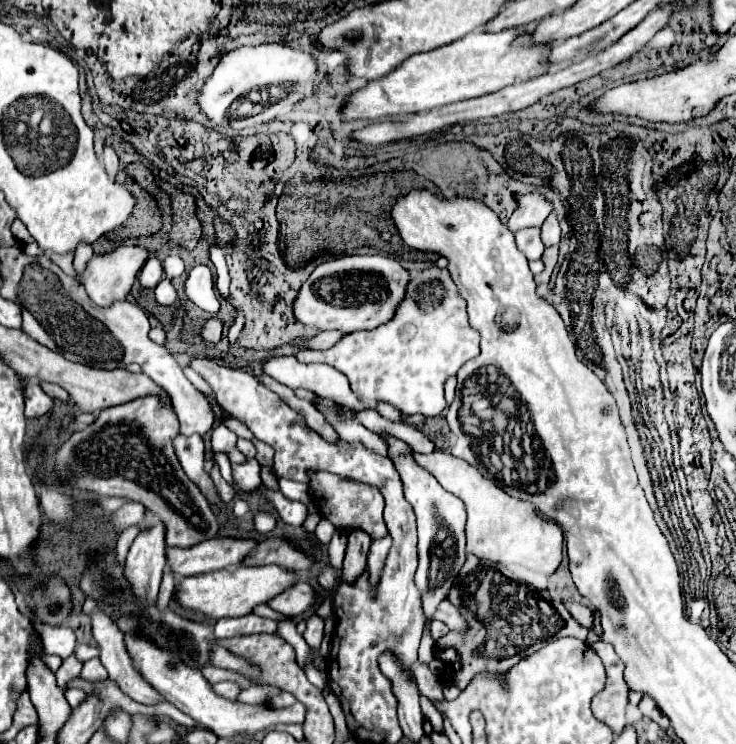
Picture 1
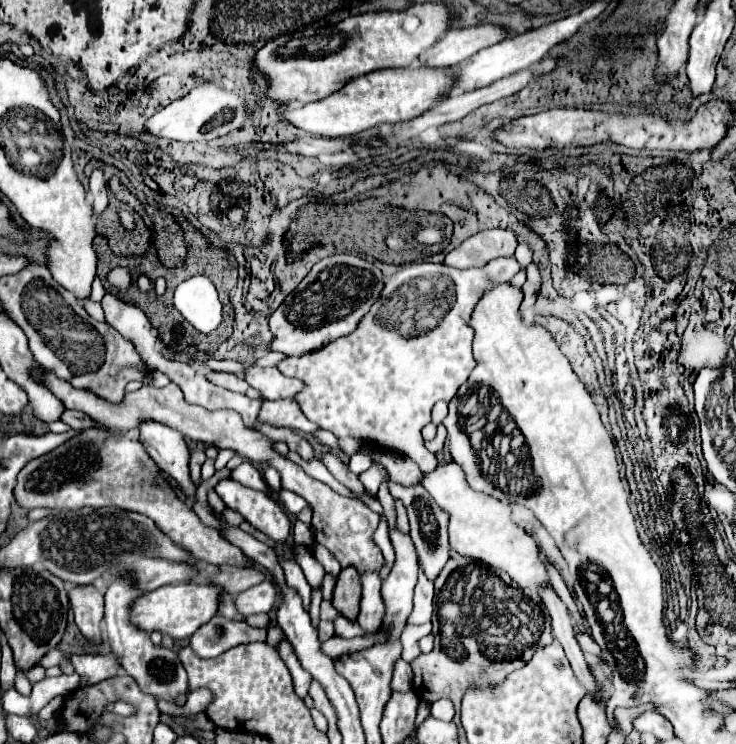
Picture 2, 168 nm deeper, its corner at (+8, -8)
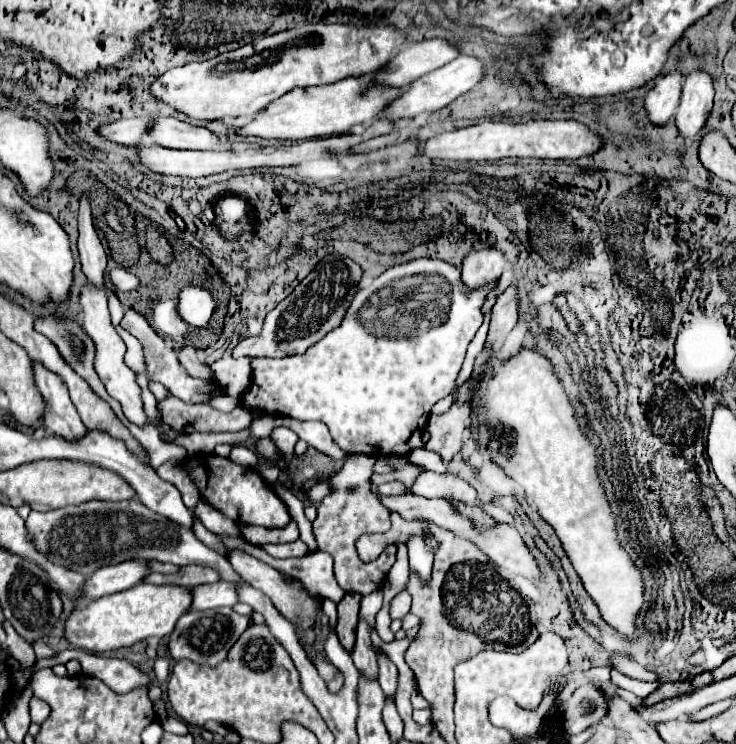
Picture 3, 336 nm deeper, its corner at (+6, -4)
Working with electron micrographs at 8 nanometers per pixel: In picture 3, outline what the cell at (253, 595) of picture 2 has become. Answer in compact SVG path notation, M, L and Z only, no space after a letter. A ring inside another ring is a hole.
M219 581L217 585L199 585L193 589L193 597L195 597L195 603L191 605L191 611L233 607L239 603L237 587L229 581Z

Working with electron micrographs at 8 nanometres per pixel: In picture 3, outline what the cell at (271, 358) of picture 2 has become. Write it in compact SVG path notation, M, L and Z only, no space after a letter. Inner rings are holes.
M221 357L211 365L215 371L217 383L221 389L227 389L227 395L231 397L243 397L243 393L251 385L251 357Z

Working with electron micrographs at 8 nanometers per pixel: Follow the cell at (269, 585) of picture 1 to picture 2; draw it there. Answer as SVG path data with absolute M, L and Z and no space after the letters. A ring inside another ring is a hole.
M177 583L163 585L161 589L143 593L133 603L133 621L137 629L145 629L147 633L159 631L173 639L191 637L199 625L207 623L217 613L217 599L221 595L221 587L217 585L199 585L199 583Z

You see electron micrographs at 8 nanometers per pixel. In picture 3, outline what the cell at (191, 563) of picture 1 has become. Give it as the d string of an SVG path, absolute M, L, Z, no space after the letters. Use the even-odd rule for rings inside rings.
M123 561L119 565L109 565L103 569L97 569L83 587L83 599L95 601L105 595L121 593L125 589L135 587L137 583L145 581L145 577L151 573L147 561Z

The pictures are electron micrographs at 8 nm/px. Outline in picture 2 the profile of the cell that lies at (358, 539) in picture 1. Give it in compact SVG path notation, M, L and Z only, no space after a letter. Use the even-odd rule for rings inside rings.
M341 569L341 575L333 591L333 607L343 617L349 617L351 621L355 621L359 613L359 601L361 601L359 573L355 569Z

